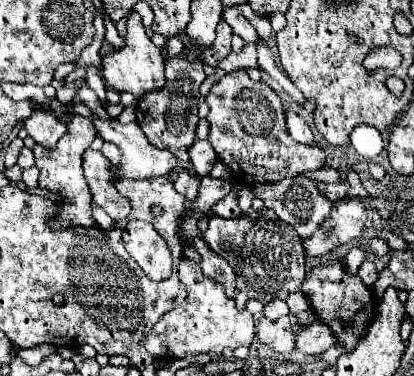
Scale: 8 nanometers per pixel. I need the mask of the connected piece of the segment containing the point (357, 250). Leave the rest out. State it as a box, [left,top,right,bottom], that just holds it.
[342,246,366,276]

